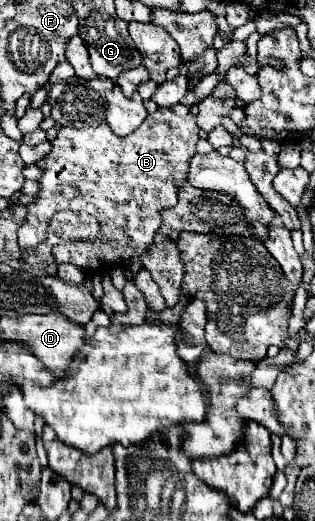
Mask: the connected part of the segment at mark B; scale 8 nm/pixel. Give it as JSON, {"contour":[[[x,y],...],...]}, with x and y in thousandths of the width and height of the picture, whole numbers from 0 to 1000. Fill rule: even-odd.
{"contour":[[[502,209],[495,217],[476,217],[444,240],[444,248],[406,263],[368,263],[343,244],[343,236],[317,236],[305,244],[190,244],[165,294],[121,313],[133,328],[133,340],[121,344],[127,367],[114,374],[114,386],[83,393],[83,420],[57,436],[57,470],[70,478],[102,478],[140,466],[165,413],[197,401],[229,401],[298,413],[317,428],[317,451],[292,466],[210,466],[168,474],[165,486],[184,509],[222,505],[241,509],[248,516],[305,524],[330,520],[337,512],[368,512],[375,501],[413,501],[419,493],[451,493],[489,470],[489,447],[508,440],[508,420],[514,420],[508,409],[565,390],[565,363],[590,351],[597,305],[622,294],[629,251],[635,244],[622,240],[622,221],[597,217],[571,225],[546,209]],[[502,221],[552,228],[502,236]]]}

